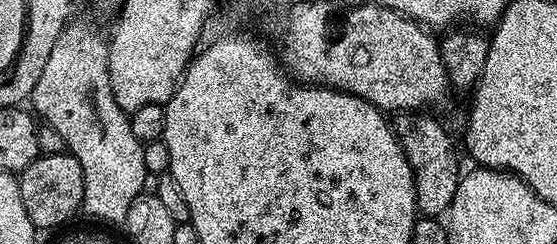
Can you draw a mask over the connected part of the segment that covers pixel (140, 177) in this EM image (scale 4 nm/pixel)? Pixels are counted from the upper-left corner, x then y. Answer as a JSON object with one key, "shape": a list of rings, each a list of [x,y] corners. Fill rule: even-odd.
{"shape":[[[73,20],[66,24],[35,84],[31,110],[44,125],[63,136],[66,151],[79,160],[85,185],[84,213],[101,222],[124,223],[127,208],[146,189],[145,148],[132,131],[130,115],[115,104],[109,79],[109,43],[104,33],[101,35],[89,22]]]}

